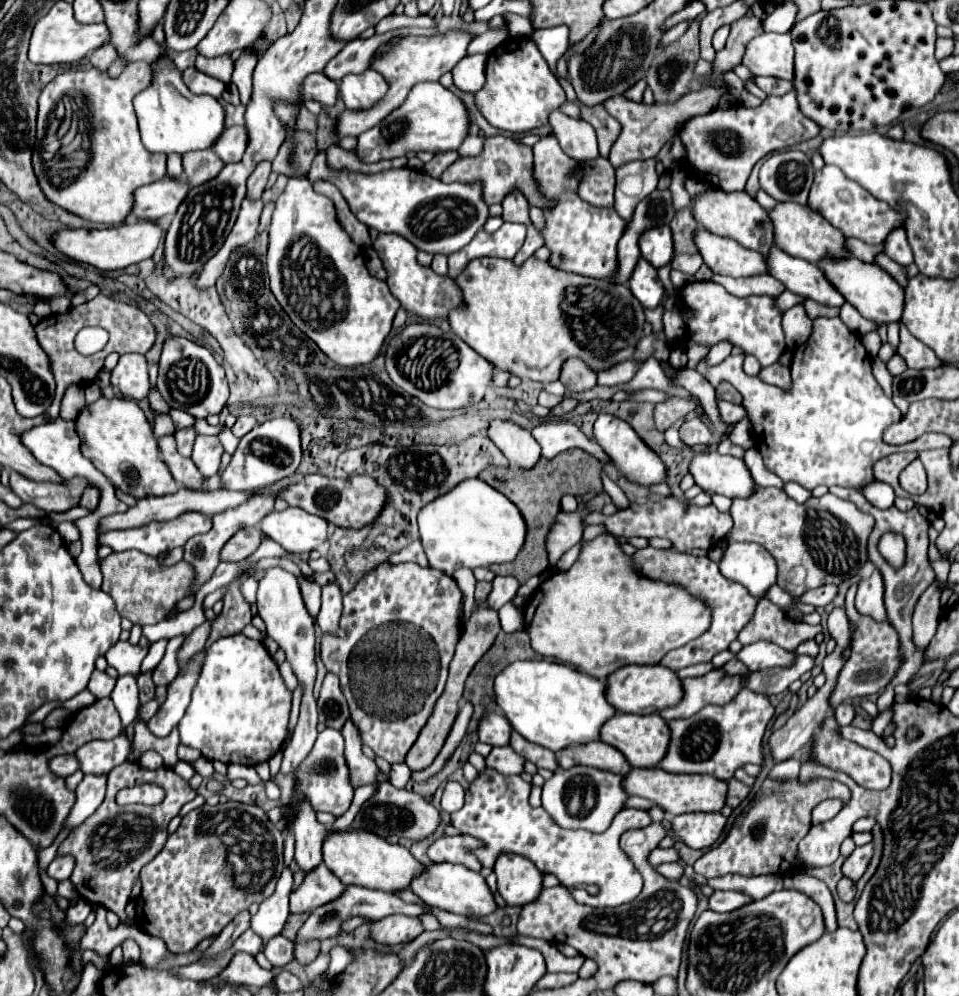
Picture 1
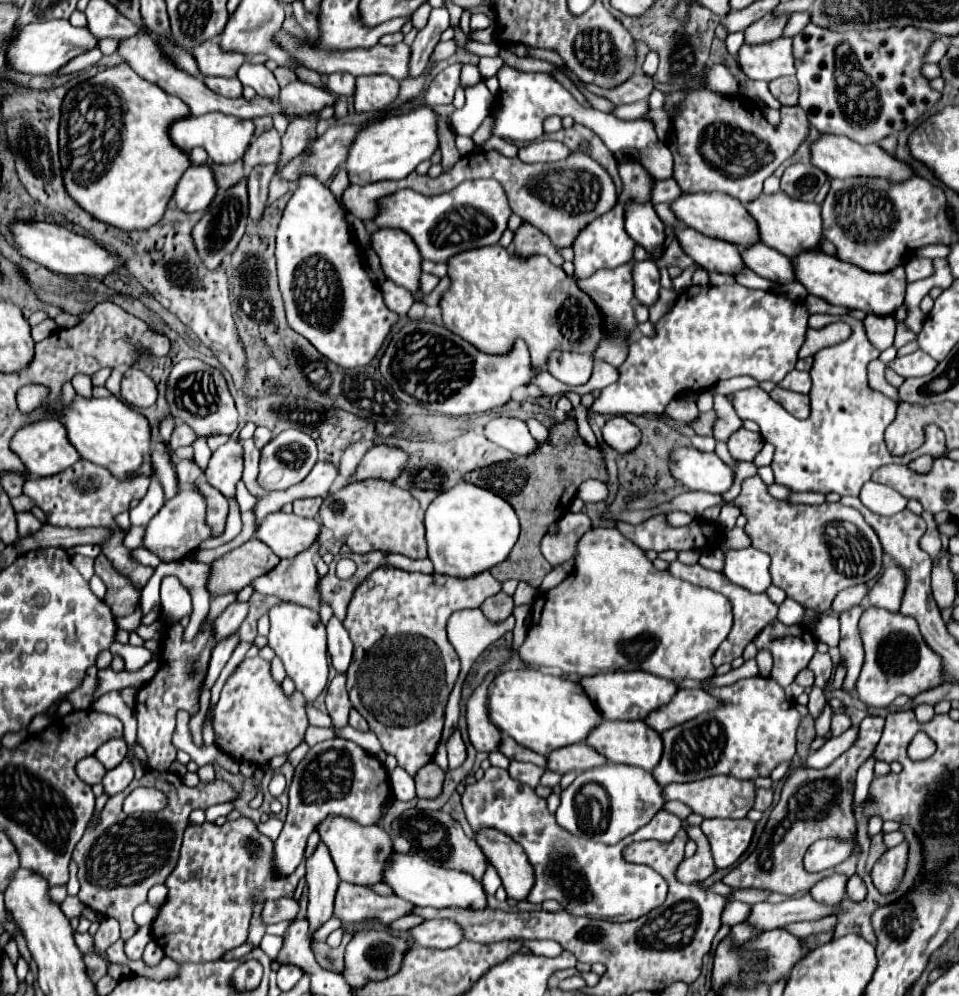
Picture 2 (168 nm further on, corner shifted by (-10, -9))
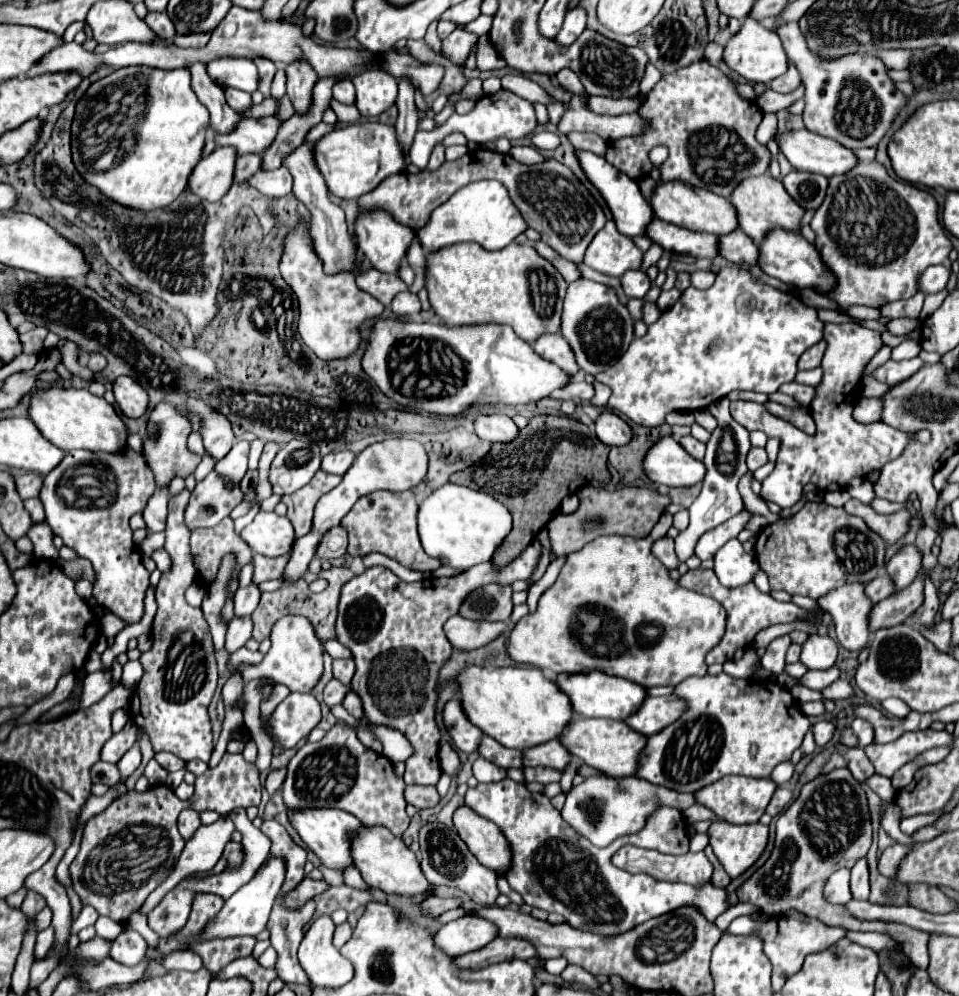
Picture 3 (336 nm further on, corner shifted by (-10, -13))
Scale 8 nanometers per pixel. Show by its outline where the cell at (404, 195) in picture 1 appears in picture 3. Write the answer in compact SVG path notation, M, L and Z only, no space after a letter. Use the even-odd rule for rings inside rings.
M475 181L461 187L449 197L447 203L439 205L431 213L429 223L423 229L417 229L415 235L427 253L459 241L473 241L487 251L497 251L509 245L527 227L529 225L525 225L525 219L521 217L519 209L507 195L507 189L499 181Z

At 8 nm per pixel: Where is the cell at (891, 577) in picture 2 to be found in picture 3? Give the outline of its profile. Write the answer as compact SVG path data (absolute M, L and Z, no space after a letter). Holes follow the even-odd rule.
M903 545L887 563L887 573L893 577L897 589L911 585L917 571L921 569L921 551L915 545Z

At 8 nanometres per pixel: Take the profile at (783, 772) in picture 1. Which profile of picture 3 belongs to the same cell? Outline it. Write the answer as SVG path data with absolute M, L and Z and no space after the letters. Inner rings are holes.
M855 719L851 723L851 729L855 731L855 735L859 737L859 747L865 747L865 745L871 745L873 743L873 727L869 725L869 721L865 719Z

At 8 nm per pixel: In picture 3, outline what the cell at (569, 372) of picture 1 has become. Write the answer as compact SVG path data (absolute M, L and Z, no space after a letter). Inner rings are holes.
M545 333L545 337L537 337L537 341L533 341L533 349L543 359L553 361L555 365L559 365L565 373L577 375L579 367L575 363L575 355L573 355L569 343L561 335Z

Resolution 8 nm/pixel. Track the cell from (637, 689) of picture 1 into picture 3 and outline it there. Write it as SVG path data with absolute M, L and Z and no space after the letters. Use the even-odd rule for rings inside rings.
M579 673L579 675L557 675L555 685L565 693L573 705L573 713L581 717L605 717L615 721L625 721L631 713L637 711L637 707L647 697L645 689L641 685L635 685L633 681L625 681L621 677L609 677L605 673Z

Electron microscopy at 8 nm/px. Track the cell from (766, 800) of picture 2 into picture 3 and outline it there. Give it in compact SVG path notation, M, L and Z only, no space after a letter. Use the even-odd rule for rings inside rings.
M779 787L779 789L775 791L775 795L773 795L769 807L767 807L767 813L769 813L771 817L779 815L779 813L791 803L791 797L793 797L793 791L791 791L791 789L783 789L783 787Z

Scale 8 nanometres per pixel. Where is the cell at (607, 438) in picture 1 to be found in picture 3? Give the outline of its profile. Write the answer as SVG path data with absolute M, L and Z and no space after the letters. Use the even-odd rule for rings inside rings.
M603 411L597 417L597 421L595 421L595 433L609 447L627 445L631 441L631 429L629 429L629 425L617 413L611 413L611 411Z

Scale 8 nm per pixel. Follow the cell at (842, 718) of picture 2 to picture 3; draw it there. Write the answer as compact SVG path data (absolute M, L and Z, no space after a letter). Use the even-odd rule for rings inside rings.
M827 719L815 721L811 731L813 731L813 737L815 737L817 747L825 747L825 745L827 745L827 743L831 743L831 741L833 741L833 737L835 737L835 727L833 727L833 723L831 723L831 721L827 721Z

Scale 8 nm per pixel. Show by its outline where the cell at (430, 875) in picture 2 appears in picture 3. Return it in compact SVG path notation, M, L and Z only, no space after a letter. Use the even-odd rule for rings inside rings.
M361 825L361 831L357 831L351 841L351 859L353 865L359 869L361 877L365 879L365 883L371 887L401 895L417 895L429 889L429 881L425 879L415 859L415 853L403 843L401 837L395 837L389 829L381 825L377 827Z

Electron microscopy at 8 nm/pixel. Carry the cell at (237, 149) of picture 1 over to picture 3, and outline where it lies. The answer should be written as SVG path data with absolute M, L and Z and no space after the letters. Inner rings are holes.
M311 143L301 145L299 149L295 149L283 163L289 173L293 175L293 193L305 203L305 207L311 213L311 221L309 221L309 233L313 237L313 251L317 253L317 257L321 257L323 261L323 269L325 273L343 273L349 271L353 275L357 275L361 269L365 269L365 265L357 265L357 245L347 229L345 223L345 213L339 205L333 205L329 201L329 191L327 185L319 173L319 169L313 163L313 149Z

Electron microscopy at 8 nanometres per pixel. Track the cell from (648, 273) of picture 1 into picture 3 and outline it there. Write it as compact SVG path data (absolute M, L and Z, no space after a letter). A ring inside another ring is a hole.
M629 271L621 277L621 287L625 291L627 297L637 297L637 299L643 299L645 293L649 291L651 283L649 283L649 277L643 273L643 271Z

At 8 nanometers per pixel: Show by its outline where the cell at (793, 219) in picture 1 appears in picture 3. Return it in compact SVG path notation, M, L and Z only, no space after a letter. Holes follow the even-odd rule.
M763 173L761 177L747 177L745 181L741 181L741 185L737 185L737 189L733 189L729 201L737 211L739 229L743 229L757 245L765 239L765 233L769 233L775 227L781 227L787 231L799 231L801 217L805 213L789 197L789 193L785 193L783 183L779 179L773 179L769 173Z

